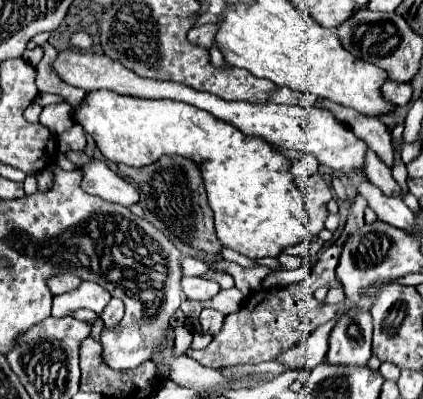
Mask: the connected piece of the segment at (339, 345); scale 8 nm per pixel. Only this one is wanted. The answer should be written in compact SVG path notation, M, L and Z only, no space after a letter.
M370 311L366 315L344 315L334 331L330 333L326 361L330 365L344 367L364 367L372 345L372 327L370 327Z

